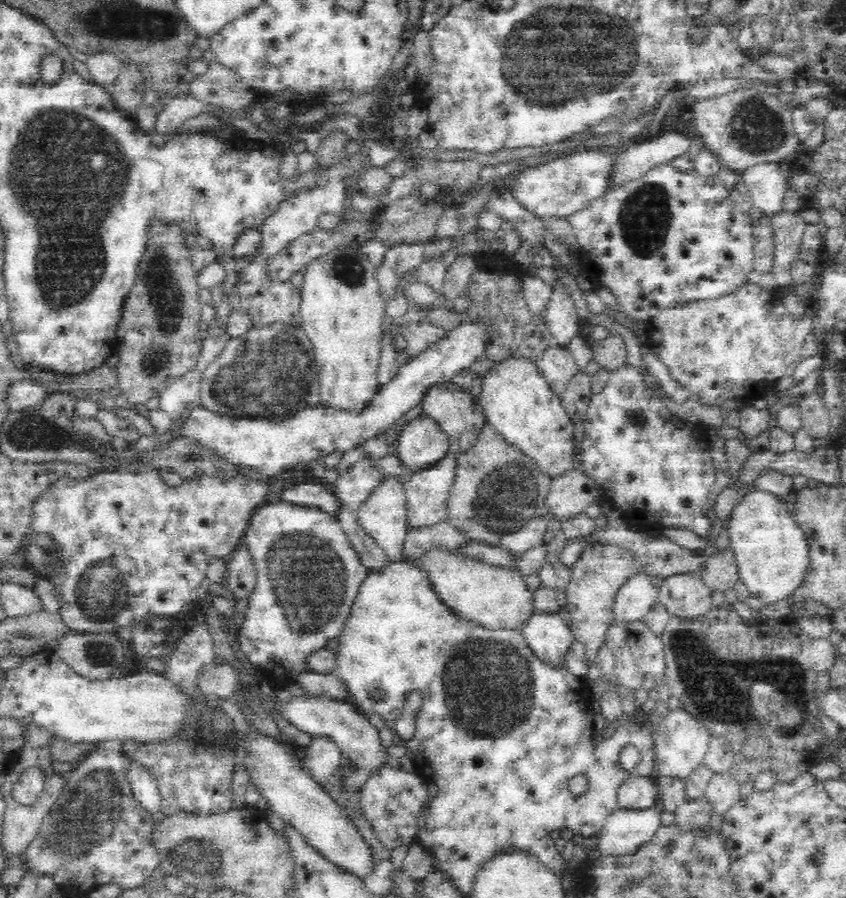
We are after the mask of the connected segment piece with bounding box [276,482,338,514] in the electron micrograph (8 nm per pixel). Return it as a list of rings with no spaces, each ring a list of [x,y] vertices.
[[[302,482],[298,486],[278,490],[278,500],[282,502],[319,507],[330,514],[334,512],[338,499],[330,487],[324,487],[318,482]]]

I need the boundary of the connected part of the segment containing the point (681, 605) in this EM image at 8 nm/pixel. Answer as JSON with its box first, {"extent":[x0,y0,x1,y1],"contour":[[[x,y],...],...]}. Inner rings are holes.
{"extent":[658,571,712,617],"contour":[[[696,571],[676,572],[664,577],[660,587],[658,601],[666,609],[680,617],[704,615],[712,608],[712,592],[704,585]]]}

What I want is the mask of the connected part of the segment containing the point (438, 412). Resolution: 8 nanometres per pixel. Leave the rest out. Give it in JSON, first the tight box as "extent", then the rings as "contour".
{"extent":[419,379,486,452],"contour":[[[451,379],[438,380],[426,386],[419,402],[422,402],[422,410],[438,423],[438,426],[449,437],[451,446],[454,446],[459,452],[466,451],[476,442],[486,416],[478,400],[475,400],[471,393],[461,389]]]}

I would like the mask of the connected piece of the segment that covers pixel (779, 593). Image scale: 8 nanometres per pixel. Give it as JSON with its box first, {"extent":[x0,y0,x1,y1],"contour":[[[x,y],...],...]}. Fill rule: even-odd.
{"extent":[723,490,808,604],"contour":[[[764,490],[744,491],[742,500],[734,504],[728,516],[723,525],[728,534],[728,547],[726,548],[734,559],[738,582],[744,583],[749,594],[757,597],[763,604],[772,604],[774,601],[787,598],[806,572],[808,547],[806,547],[807,543],[803,533],[792,519],[784,500]]]}

